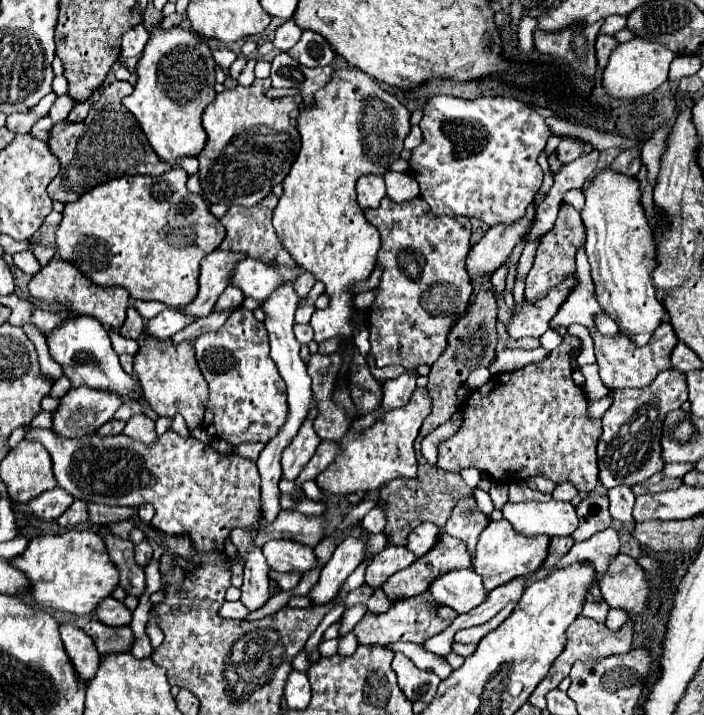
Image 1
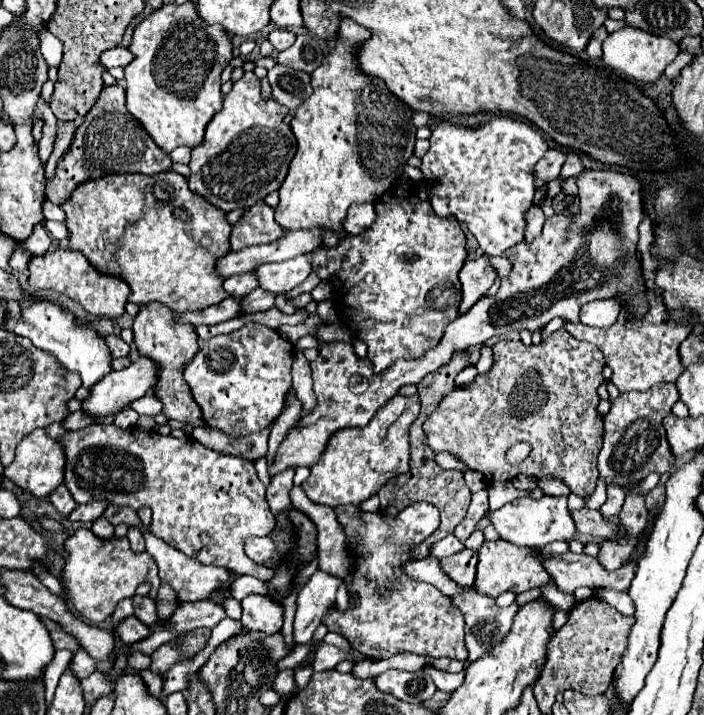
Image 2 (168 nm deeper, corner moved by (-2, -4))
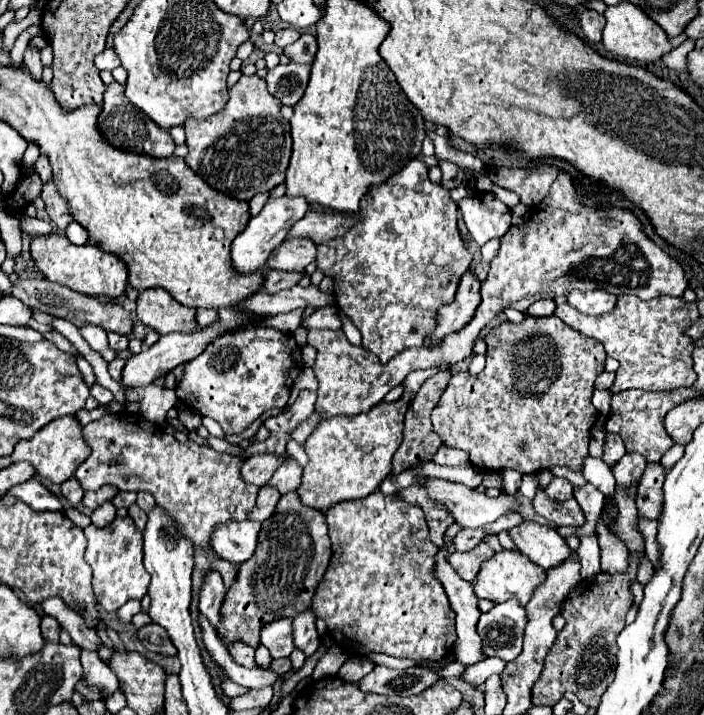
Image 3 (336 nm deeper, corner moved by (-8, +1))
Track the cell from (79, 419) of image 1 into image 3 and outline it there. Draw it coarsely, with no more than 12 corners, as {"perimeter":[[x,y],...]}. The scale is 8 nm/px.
{"perimeter":[[219,310],[221,324],[161,336],[129,358],[121,384],[145,388],[199,356],[213,336],[249,324]]}

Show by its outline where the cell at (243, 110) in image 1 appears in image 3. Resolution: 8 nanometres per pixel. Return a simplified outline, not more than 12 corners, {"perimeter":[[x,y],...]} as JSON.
{"perimeter":[[265,78],[187,120],[187,166],[251,200],[285,182],[291,126]]}

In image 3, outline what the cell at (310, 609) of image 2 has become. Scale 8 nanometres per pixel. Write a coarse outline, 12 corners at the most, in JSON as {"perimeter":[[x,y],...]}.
{"perimeter":[[307,608],[293,618],[295,646],[311,656],[321,638],[317,616]]}

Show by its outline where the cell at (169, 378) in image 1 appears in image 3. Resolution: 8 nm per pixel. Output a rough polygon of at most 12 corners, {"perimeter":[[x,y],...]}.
{"perimeter":[[163,288],[137,298],[139,320],[157,334],[197,332],[195,310]]}

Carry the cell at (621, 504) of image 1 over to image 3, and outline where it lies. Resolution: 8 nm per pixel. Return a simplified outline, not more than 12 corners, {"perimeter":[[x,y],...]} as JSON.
{"perimeter":[[675,446],[661,458],[661,466],[669,470],[681,456],[683,446]]}

